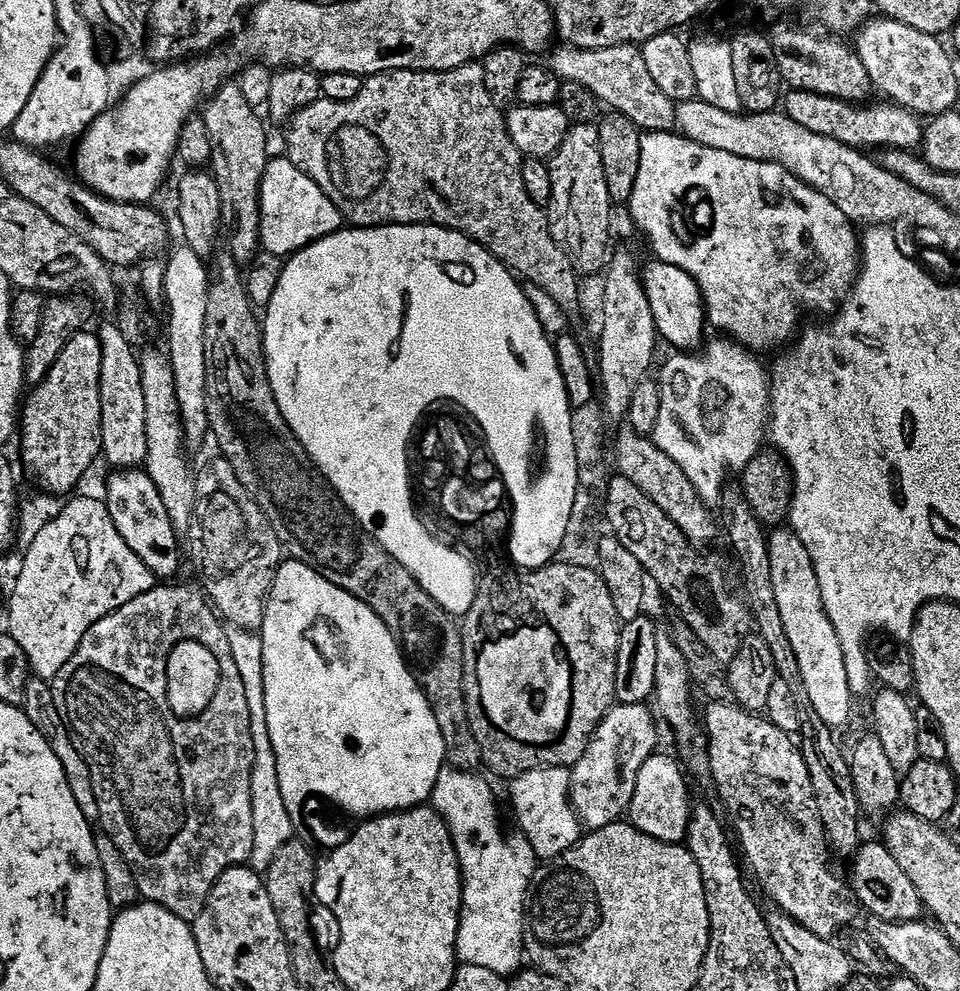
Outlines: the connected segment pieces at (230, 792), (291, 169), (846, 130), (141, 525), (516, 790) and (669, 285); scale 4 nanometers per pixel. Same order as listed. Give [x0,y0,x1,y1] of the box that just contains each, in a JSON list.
[[51,586,257,922],[260,158,345,258],[782,90,925,150],[106,470,182,581],[512,768,578,862],[639,258,706,350]]

